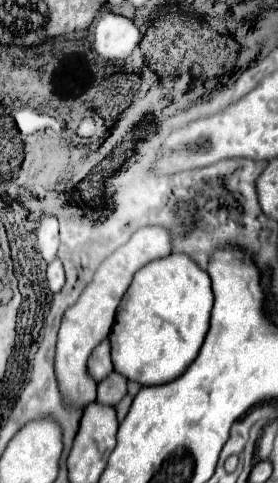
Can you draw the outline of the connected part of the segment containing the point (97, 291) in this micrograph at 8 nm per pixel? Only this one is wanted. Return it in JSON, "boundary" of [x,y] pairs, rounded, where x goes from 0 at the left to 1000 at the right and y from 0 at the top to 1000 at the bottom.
{"boundary":[[[525,468],[489,476],[446,509],[432,509],[403,530],[388,530],[367,542],[367,551],[338,567],[338,580],[302,596],[281,625],[237,642],[201,712],[201,778],[237,832],[317,841],[331,828],[345,828],[345,791],[317,770],[317,737],[345,720],[345,712],[388,696],[410,671],[417,638],[446,605],[475,588],[482,567],[532,542],[604,530],[612,522],[619,522],[619,505],[612,505],[612,480],[597,472]]]}

